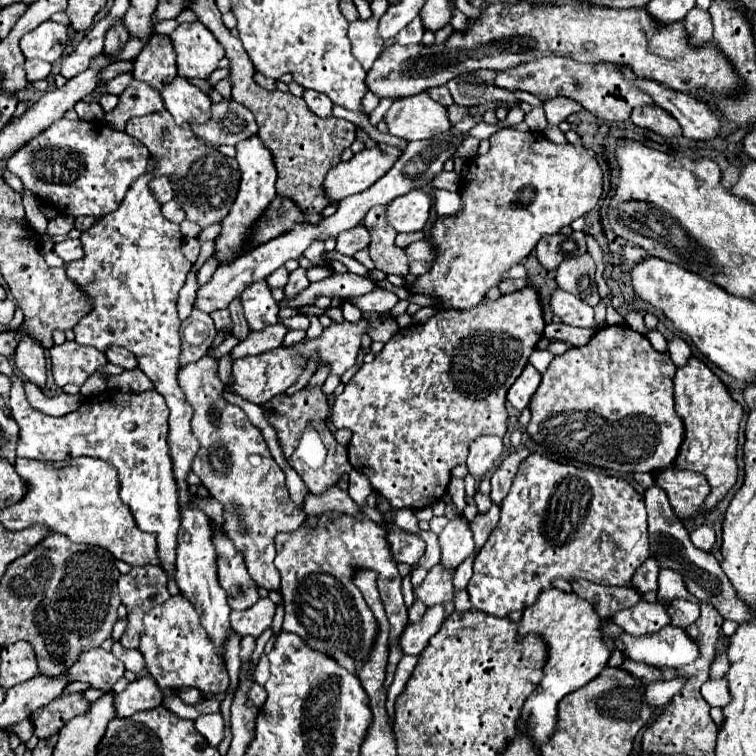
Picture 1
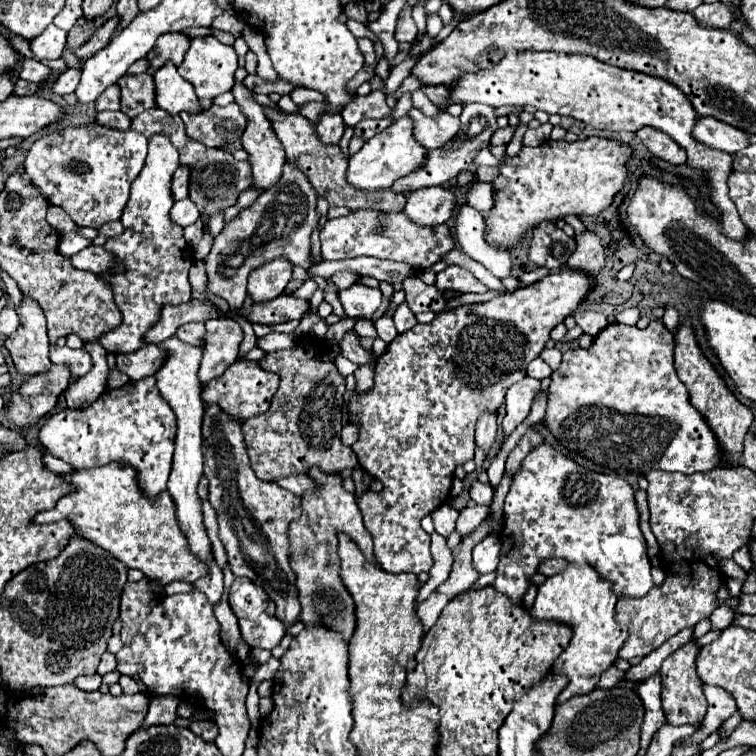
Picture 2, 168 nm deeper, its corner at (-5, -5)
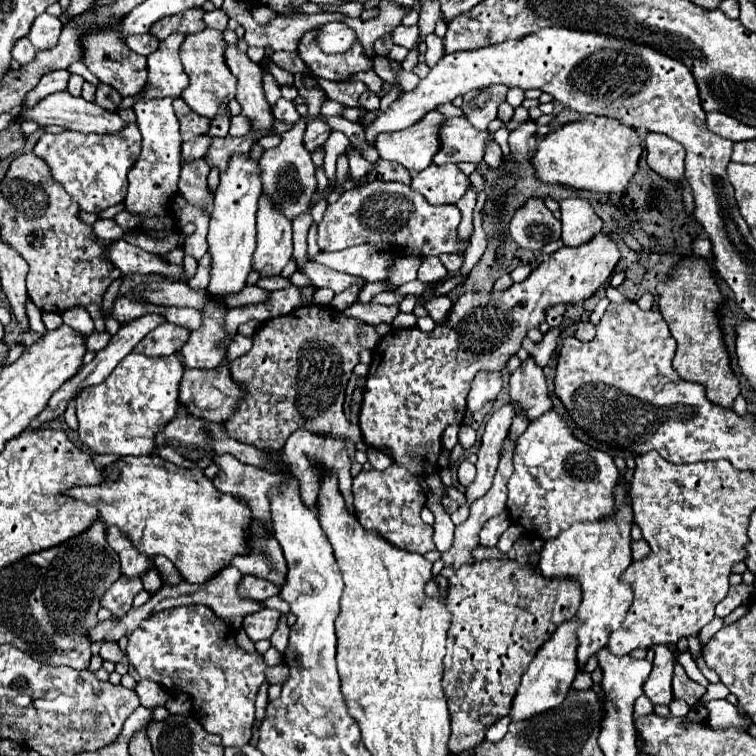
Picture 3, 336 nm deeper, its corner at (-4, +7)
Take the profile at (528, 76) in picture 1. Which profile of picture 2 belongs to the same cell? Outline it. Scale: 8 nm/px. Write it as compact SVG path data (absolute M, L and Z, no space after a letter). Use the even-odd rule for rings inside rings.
M522 52L516 56L504 56L494 68L470 76L452 84L450 92L452 102L470 104L480 102L488 106L534 106L548 114L572 116L594 128L610 132L636 132L642 126L654 126L666 130L688 154L688 166L702 168L708 172L712 200L720 208L726 236L742 240L746 226L742 224L734 202L728 198L728 174L732 172L732 156L722 150L708 148L696 142L690 132L698 114L694 112L690 100L670 82L642 72L626 72L622 68L612 68L604 62L598 62L592 56L582 54L564 54L564 52ZM600 68L606 68L600 72Z

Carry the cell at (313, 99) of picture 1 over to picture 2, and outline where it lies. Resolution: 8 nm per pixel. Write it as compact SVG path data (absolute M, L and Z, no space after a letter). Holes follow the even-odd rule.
M322 112L316 124L316 132L324 144L338 144L344 134L344 120L340 112Z

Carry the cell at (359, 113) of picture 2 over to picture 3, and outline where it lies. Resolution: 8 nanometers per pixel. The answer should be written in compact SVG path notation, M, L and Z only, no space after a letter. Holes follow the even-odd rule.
M325 100L325 104L321 104L321 116L341 116L345 108L335 102L335 100Z

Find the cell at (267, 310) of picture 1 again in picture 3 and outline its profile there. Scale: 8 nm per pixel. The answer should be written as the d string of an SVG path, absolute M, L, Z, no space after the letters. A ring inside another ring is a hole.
M261 194L257 210L257 250L253 254L253 270L261 276L277 276L289 262L293 252L291 220L277 210L269 196Z

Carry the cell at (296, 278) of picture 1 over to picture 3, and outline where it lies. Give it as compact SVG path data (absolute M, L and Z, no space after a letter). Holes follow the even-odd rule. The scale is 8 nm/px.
M401 256L401 260L397 260L397 272L393 272L389 280L393 284L405 284L405 282L415 280L419 264L421 264L421 258L417 256Z

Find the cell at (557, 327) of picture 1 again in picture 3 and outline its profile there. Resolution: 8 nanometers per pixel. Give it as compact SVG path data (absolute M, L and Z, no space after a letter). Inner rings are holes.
M561 304L551 306L551 308L547 308L547 312L545 312L545 322L547 322L551 328L555 328L555 326L561 324L563 314L565 314L565 306L561 306Z

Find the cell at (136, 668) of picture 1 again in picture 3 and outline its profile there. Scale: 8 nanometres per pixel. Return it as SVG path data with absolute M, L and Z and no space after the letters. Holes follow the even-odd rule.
M101 644L101 650L99 650L99 656L103 658L103 660L111 660L111 662L119 662L125 654L121 652L121 648L119 648L119 644Z

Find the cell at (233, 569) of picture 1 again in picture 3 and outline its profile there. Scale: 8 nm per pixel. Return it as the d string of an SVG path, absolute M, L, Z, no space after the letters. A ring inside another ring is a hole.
M243 576L241 586L239 586L239 592L241 592L241 596L245 596L245 598L263 602L263 600L279 594L279 586L273 584L273 582L269 582L269 580L257 578L257 576Z

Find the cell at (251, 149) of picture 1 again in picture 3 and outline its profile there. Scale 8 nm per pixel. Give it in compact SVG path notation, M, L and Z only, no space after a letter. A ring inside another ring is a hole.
M231 44L225 46L225 62L237 78L237 102L243 106L243 116L253 120L253 130L269 130L273 114L263 94L261 66L251 62L245 52Z

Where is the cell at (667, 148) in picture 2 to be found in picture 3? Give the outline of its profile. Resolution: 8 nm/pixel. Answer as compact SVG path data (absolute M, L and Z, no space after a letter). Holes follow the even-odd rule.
M649 132L645 138L647 144L647 164L667 182L679 182L683 178L683 158L685 148L661 134Z

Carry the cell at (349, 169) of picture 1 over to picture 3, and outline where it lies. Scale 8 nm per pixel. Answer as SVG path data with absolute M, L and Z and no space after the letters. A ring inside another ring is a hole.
M439 110L429 112L421 122L401 130L381 134L375 140L375 148L379 150L383 160L393 160L403 164L411 174L421 172L431 166L433 156L439 152L439 126L445 116Z

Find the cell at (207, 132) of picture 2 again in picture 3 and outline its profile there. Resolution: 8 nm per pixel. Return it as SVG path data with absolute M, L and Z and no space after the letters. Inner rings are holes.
M175 98L173 106L175 106L175 116L181 124L179 132L183 140L193 140L205 134L205 130L209 130L209 120L205 120L203 116L197 116L181 98Z

